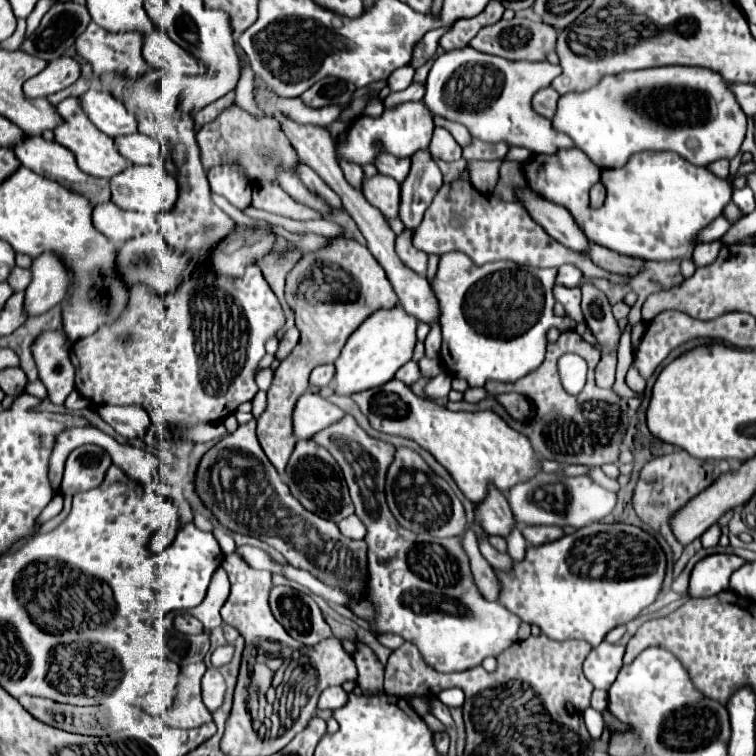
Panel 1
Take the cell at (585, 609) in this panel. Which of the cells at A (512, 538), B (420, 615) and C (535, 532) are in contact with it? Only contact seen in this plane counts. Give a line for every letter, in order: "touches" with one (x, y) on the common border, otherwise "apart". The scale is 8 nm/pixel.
A: touches (523, 557)
B: touches (510, 610)
C: touches (547, 541)

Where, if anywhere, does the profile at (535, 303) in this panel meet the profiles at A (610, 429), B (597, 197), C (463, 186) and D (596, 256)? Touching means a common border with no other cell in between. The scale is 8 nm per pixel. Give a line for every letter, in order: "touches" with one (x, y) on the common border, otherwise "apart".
A: touches (521, 377)
B: apart
C: touches (496, 260)
D: apart

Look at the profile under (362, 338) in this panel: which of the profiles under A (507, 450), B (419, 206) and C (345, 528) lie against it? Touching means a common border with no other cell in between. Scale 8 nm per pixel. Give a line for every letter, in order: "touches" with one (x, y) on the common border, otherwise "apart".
A: touches (371, 387)
B: apart
C: apart

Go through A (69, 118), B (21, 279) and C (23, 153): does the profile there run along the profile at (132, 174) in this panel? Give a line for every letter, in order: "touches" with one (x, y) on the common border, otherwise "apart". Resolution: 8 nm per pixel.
A: touches (118, 172)
B: apart
C: touches (108, 190)

